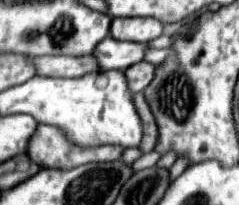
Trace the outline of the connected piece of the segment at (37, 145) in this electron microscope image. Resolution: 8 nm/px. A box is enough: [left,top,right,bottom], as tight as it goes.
[26,125,122,169]

